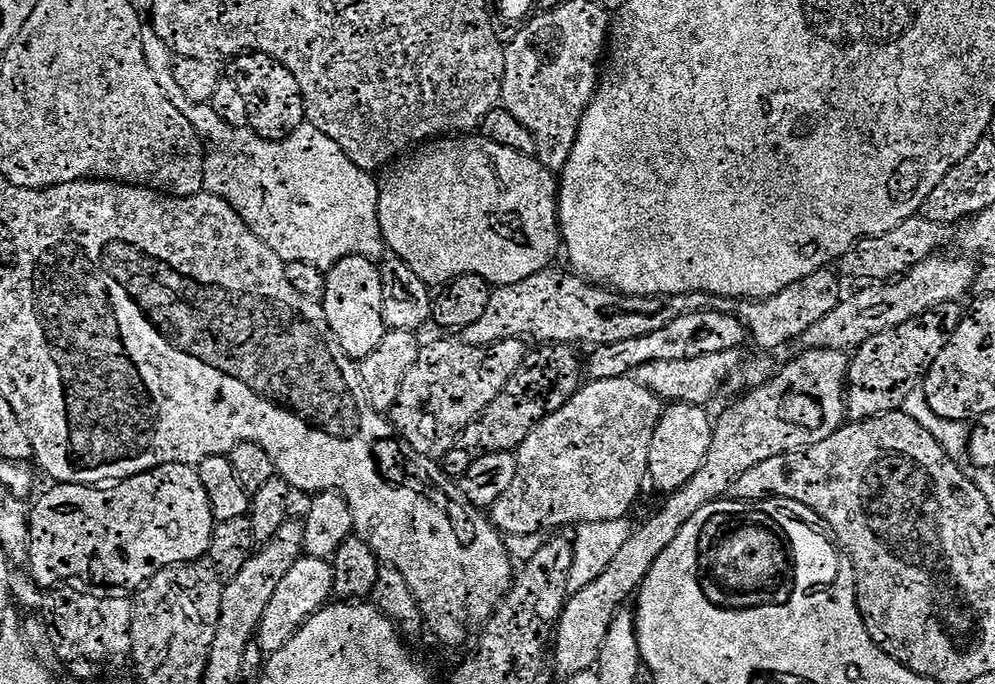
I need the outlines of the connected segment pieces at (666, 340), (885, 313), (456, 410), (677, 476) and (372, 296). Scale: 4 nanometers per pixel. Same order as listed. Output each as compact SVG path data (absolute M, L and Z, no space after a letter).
M692 312L689 316L676 316L669 324L653 332L641 331L629 340L593 347L586 356L586 376L589 381L613 380L634 373L640 364L658 359L692 359L699 355L737 351L746 336L746 328L728 312Z
M937 254L924 260L905 272L903 276L885 283L883 286L864 286L861 292L853 294L849 300L841 299L831 312L825 312L815 324L809 324L802 335L805 349L848 350L853 346L865 344L871 336L887 328L910 322L923 312L940 310L947 300L969 295L977 265L963 260L960 256Z
M505 338L494 344L463 344L460 340L425 343L402 382L396 405L390 409L390 423L399 439L414 450L432 454L459 428L467 429L495 402L508 379L525 367L524 344L520 338Z
M669 403L655 421L646 440L646 476L661 494L679 490L698 469L712 432L713 421L706 412L698 405Z
M347 256L342 258L334 267L327 269L326 276L328 276L328 281L324 284L324 296L322 295L326 322L330 322L330 330L334 330L334 334L340 339L340 345L344 353L351 360L359 362L380 345L386 331L382 318L380 269L373 261L367 260L365 256Z

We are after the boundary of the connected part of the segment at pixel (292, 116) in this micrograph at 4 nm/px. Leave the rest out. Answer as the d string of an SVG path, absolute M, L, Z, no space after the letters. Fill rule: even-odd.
M251 51L231 57L227 64L227 79L238 86L238 91L246 102L251 131L257 136L263 136L265 140L283 140L289 132L305 123L304 99L294 74L290 74L287 66L279 64L272 56Z

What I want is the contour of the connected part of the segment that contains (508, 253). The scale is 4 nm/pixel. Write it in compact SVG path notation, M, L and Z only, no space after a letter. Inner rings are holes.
M479 134L433 138L408 155L383 173L384 180L382 176L379 181L378 214L385 245L391 251L393 248L396 251L393 253L405 260L425 284L444 286L458 276L480 276L492 286L513 284L553 263L551 252L558 248L555 239L548 240L548 228L555 229L558 224L558 184L553 173L542 171L536 162L529 163L532 164L529 168L519 168L516 163L521 163L522 158L518 153ZM511 176L516 176L516 208L504 208L508 188L503 180Z

